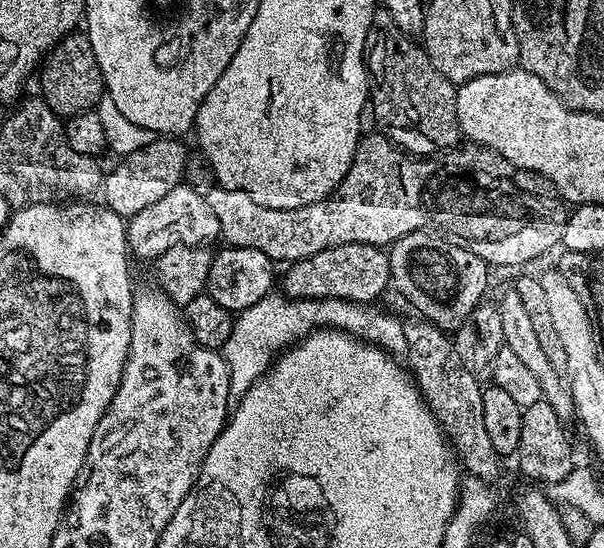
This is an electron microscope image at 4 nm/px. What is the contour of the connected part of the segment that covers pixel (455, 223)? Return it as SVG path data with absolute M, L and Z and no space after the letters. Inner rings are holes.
M374 134L375 136L364 135L360 139L353 162L349 166L349 170L345 174L345 178L335 187L335 191L327 196L321 202L313 202L309 206L301 206L297 210L273 210L269 206L261 206L261 202L253 202L253 198L249 198L247 192L239 192L237 190L229 190L228 188L220 188L218 186L210 188L206 192L207 205L209 210L213 210L214 217L217 218L217 226L219 227L219 235L224 245L233 248L248 248L249 250L261 250L273 262L290 262L300 260L301 258L309 258L313 254L321 254L321 250L332 248L333 246L345 246L346 244L378 244L380 246L390 246L396 240L400 240L405 234L413 234L414 232L433 232L443 237L445 240L451 240L457 246L461 246L465 250L469 250L473 254L480 256L488 266L495 264L504 264L505 267L511 268L514 264L527 264L530 260L535 260L538 256L543 256L550 250L554 244L558 245L563 239L563 227L567 221L569 212L562 203L552 202L550 200L542 200L541 198L533 198L533 194L525 194L518 192L515 189L514 183L504 182L501 180L487 180L483 184L474 184L467 176L454 176L449 169L443 164L438 164L438 159L435 158L416 158L414 155L403 151L397 144L392 144L386 136L382 134Z

